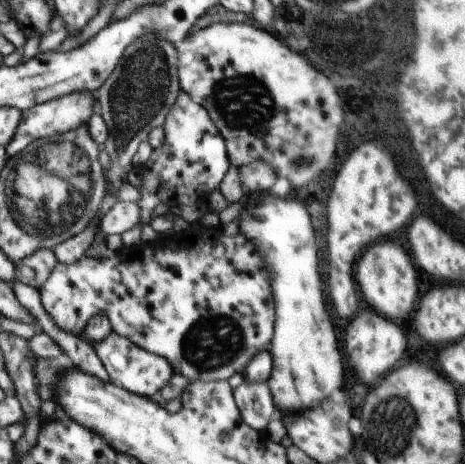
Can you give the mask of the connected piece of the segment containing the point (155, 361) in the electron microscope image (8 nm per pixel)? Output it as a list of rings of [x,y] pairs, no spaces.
[[[117,332],[108,333],[106,338],[91,345],[102,361],[106,372],[110,375],[111,382],[141,397],[150,398],[162,390],[174,374],[174,368],[167,361],[167,358],[162,358],[160,355],[144,350],[143,347],[136,346],[131,339],[119,335]]]

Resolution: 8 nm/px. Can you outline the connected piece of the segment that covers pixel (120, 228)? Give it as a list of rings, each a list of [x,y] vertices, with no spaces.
[[[118,201],[101,219],[101,229],[108,234],[122,234],[140,224],[140,209],[136,202]]]

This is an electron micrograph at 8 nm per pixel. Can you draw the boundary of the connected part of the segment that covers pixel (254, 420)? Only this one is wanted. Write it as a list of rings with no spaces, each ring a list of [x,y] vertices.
[[[245,380],[234,389],[234,395],[242,411],[244,422],[257,431],[266,430],[268,422],[277,414],[274,399],[266,381],[249,383]]]

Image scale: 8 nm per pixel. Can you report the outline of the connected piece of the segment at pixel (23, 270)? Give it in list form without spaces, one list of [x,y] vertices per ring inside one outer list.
[[[39,250],[22,262],[14,263],[15,278],[25,285],[39,289],[47,281],[57,262],[52,250]]]

